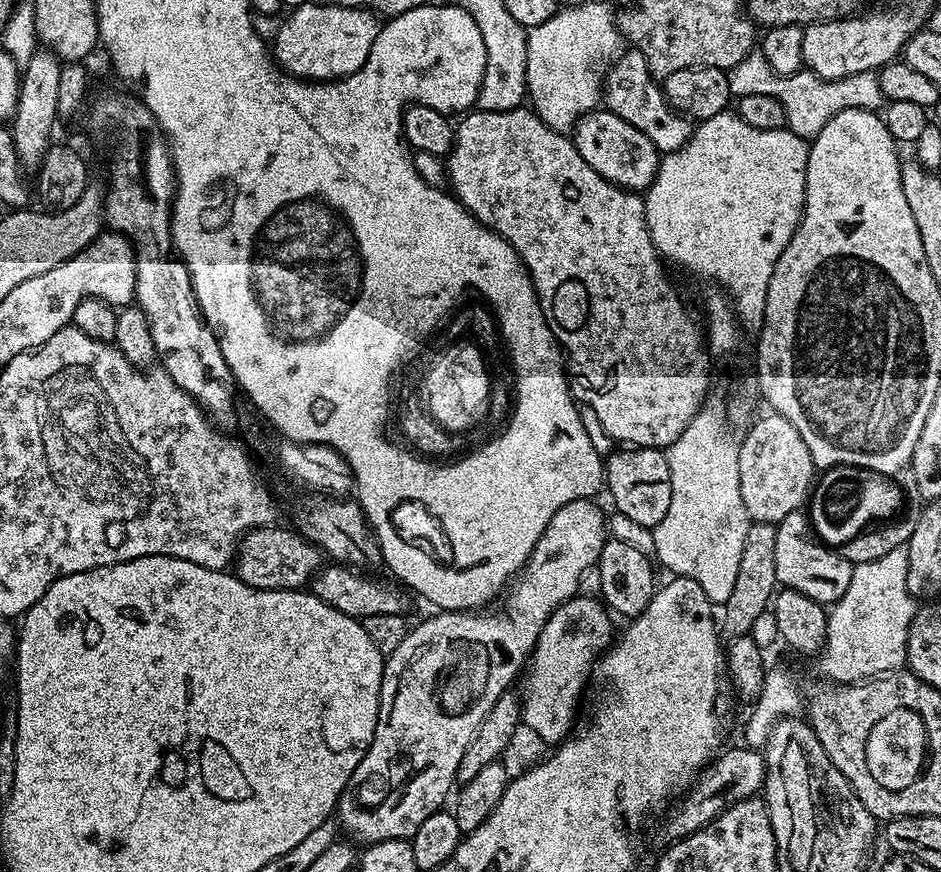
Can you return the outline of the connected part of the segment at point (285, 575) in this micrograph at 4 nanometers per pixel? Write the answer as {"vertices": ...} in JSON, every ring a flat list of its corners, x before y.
{"vertices":[[280,527,253,528,240,539,234,557,234,574,246,586,279,592,300,590,320,571,320,549,291,527]]}

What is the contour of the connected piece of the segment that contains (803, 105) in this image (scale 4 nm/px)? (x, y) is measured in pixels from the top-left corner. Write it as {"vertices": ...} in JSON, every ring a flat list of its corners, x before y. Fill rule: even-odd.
{"vertices":[[758,50,742,58,742,62,738,62,733,68,727,69,727,74,733,97,739,98,746,94,766,94,768,98,782,102,786,127,809,142,816,139,822,126,826,126,826,122,830,122,834,114,842,114,842,110,854,110,855,108,876,112,883,109,886,103,880,78,876,72,850,74,846,78,837,80,827,80,807,70,783,76,774,71,770,62,766,62,766,58]]}

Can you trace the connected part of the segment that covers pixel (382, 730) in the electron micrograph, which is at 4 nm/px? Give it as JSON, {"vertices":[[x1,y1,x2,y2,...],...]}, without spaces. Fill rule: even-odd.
{"vertices":[[592,498,566,502,566,506,550,518,546,530,542,530,542,538,538,538,524,567,506,589,508,616,504,612,488,612,492,610,440,610,417,628,409,627,404,640,386,656,374,738,362,762,358,762,354,774,348,779,335,810,339,827,357,836,361,845,408,840,418,826,430,818,430,814,445,807,444,799,448,791,450,796,457,783,456,771,470,746,470,738,474,738,474,730,478,730,478,722,486,718,490,706,494,706,500,695,513,687,515,680,517,683,518,675,550,614,559,604,564,604,581,591,580,579,587,572,591,573,600,559,606,539,606,512,596,502]]}

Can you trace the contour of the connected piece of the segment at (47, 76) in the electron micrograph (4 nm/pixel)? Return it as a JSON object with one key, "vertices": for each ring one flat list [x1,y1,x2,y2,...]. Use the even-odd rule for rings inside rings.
{"vertices":[[37,50,28,64,23,65,20,78,20,94,16,103,16,114,10,121,13,148,20,160,21,169,39,169,44,153,53,143,52,127,58,123,58,78,62,61,51,50]]}

